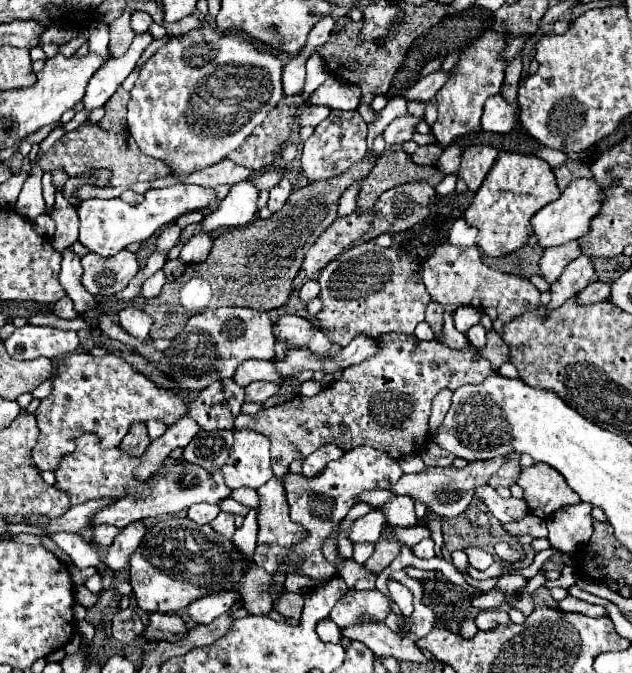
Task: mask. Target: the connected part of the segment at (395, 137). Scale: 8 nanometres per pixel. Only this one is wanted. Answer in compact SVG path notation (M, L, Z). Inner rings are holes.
M405 114L401 118L395 118L387 128L385 128L385 142L387 146L401 146L403 142L409 142L413 138L413 132L417 128L417 124L423 118Z

